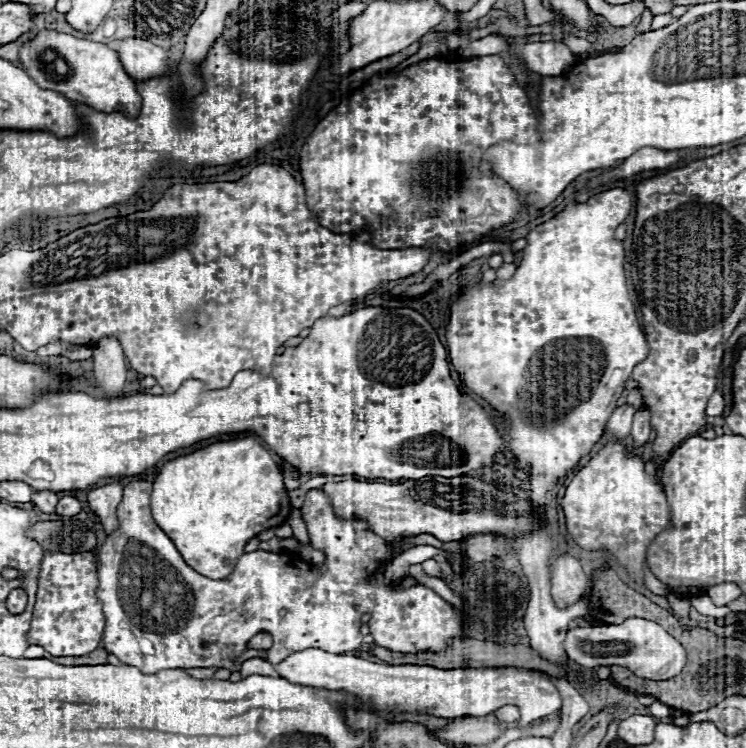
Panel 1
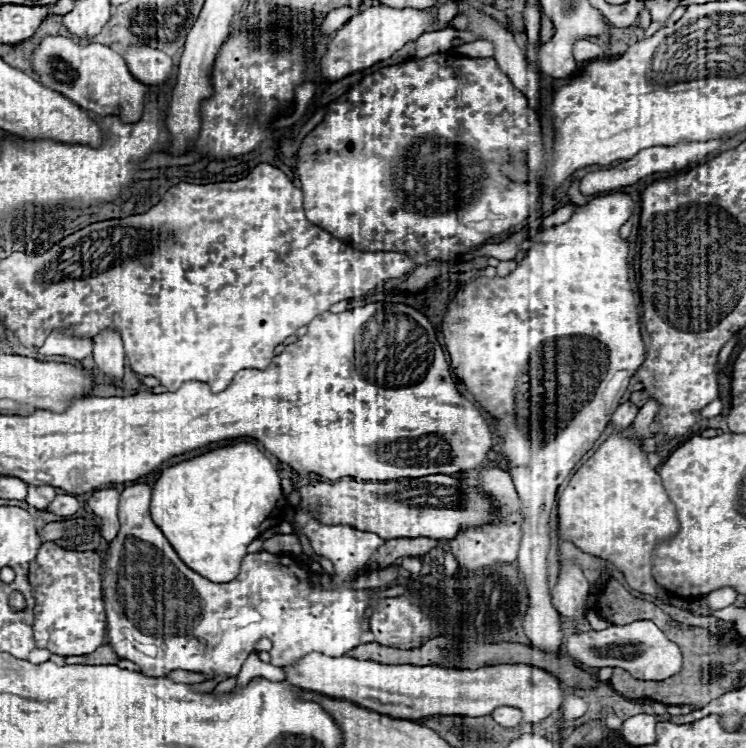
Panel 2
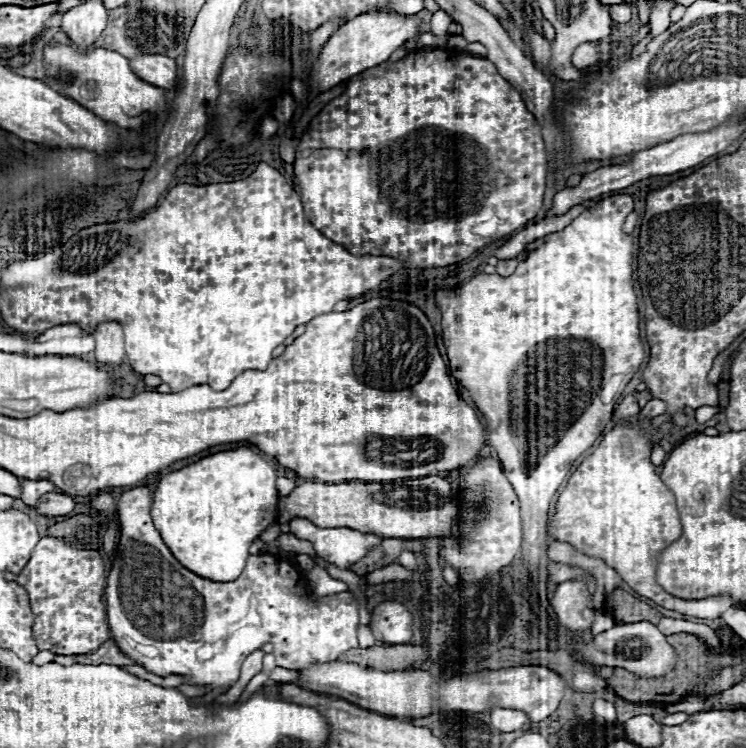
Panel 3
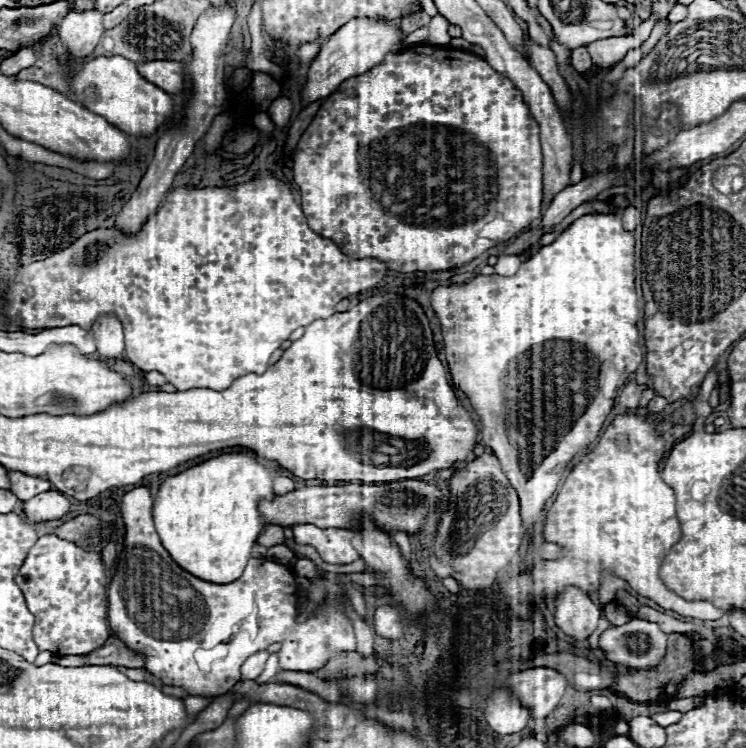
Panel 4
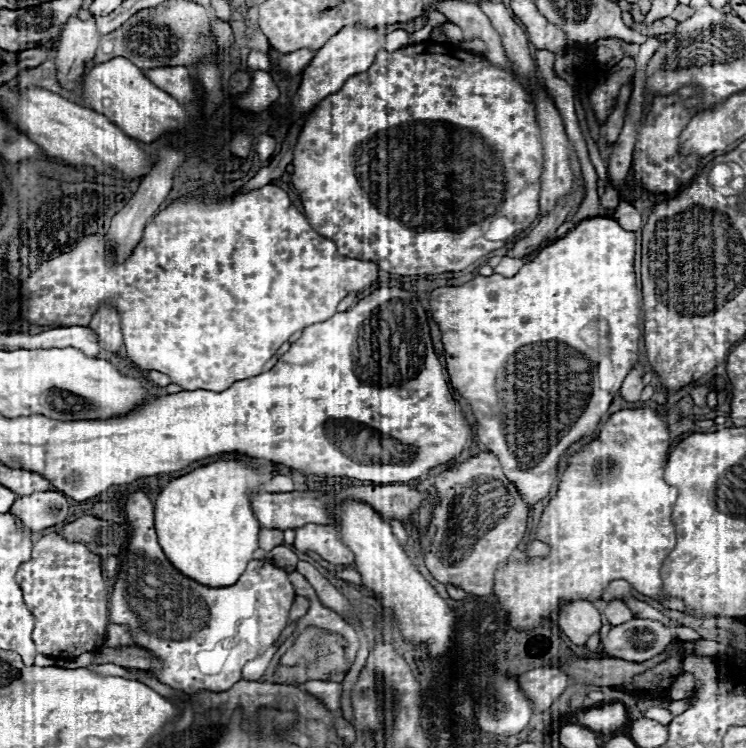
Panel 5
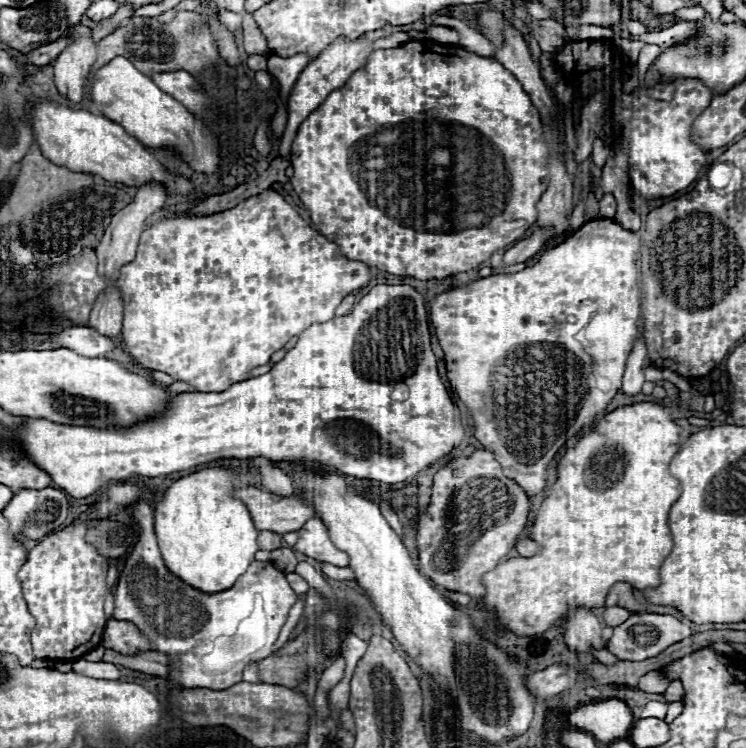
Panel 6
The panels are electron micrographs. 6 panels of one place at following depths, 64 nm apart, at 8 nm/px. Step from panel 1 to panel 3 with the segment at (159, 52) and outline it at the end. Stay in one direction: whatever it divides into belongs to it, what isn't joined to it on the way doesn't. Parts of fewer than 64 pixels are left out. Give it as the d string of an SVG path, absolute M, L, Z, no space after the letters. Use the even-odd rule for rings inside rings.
M142 54L132 58L130 66L144 82L154 82L154 86L162 86L164 90L172 90L178 84L178 68L172 58L160 54Z

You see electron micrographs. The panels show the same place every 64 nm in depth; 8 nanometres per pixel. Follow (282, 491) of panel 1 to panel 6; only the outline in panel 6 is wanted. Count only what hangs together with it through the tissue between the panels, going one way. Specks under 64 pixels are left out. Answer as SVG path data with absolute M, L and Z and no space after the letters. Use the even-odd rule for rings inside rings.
M206 468L176 480L156 506L156 536L164 566L188 586L216 594L234 586L254 562L258 530L242 500L232 498L240 476L228 468Z

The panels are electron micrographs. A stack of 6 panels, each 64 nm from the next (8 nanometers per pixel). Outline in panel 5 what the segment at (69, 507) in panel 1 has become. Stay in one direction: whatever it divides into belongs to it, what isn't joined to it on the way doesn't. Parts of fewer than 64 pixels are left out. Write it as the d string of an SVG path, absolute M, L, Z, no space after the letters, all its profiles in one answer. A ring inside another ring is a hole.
M58 490L34 492L28 496L18 496L12 504L12 514L22 528L30 532L42 532L44 528L66 520L68 500Z

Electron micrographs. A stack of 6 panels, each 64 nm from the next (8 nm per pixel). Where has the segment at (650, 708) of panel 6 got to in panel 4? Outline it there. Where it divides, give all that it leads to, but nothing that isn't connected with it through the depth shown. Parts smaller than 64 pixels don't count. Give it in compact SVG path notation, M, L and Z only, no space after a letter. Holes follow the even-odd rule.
M666 710L666 712L654 712L654 714L650 714L650 718L656 720L660 726L666 728L666 726L678 722L682 718L682 714L680 712L674 712L674 710Z

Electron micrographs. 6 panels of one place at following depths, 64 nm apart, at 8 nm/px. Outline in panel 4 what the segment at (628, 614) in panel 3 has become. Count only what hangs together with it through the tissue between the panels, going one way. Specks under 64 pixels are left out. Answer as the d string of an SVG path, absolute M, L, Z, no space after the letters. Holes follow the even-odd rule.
M620 592L620 594L616 596L616 602L620 602L620 604L626 608L626 612L630 612L632 616L638 616L640 602L638 602L634 596L630 596L628 592Z

